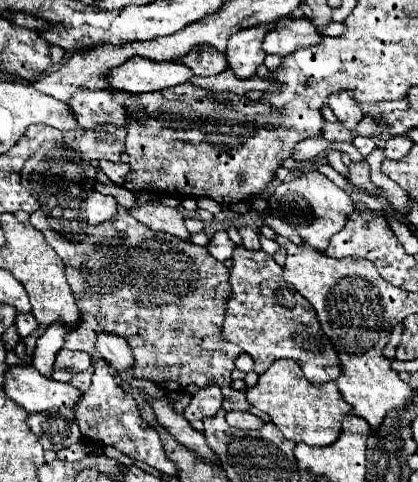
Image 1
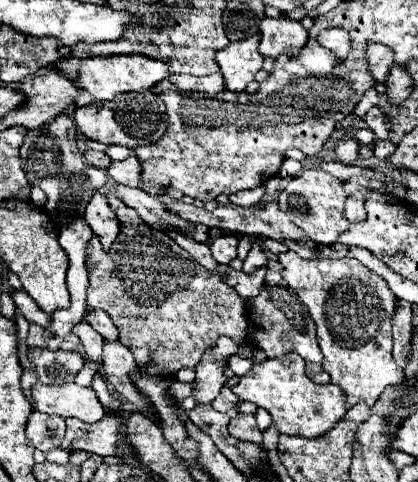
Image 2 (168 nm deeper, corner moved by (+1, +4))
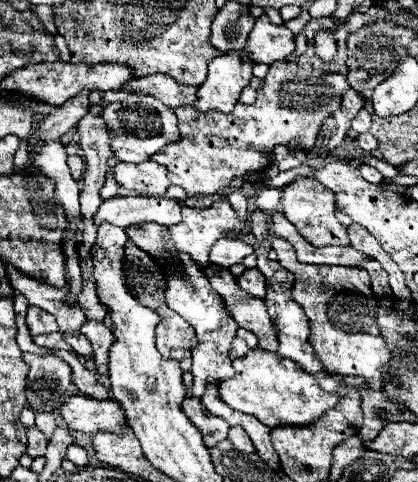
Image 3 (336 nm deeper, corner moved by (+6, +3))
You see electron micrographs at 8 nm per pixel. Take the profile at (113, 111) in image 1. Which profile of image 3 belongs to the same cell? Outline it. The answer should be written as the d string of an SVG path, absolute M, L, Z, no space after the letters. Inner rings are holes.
M132 93L126 99L126 107L122 107L120 103L108 105L100 117L108 125L108 133L112 133L110 147L114 151L114 157L120 161L130 161L130 163L148 161L150 155L158 153L168 141L178 139L176 115L172 107L166 107L154 97L148 97L142 93Z

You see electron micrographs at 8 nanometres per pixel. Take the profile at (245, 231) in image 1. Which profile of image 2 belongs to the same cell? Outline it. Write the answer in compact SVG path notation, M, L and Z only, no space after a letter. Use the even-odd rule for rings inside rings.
M253 244L247 260L243 262L243 272L245 272L245 274L253 274L255 270L263 268L265 264L267 264L267 256L263 254L263 250L261 250L259 244Z

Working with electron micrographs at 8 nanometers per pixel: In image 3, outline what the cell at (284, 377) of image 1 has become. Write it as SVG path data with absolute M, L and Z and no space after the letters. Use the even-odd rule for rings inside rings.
M250 349L246 357L236 359L232 365L236 375L220 383L220 399L232 409L256 415L270 429L280 425L310 425L340 401L338 393L322 391L310 373L306 373L296 361L280 357L278 353Z

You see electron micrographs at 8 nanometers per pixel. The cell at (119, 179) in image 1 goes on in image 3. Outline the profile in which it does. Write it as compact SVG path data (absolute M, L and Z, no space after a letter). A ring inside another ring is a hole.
M154 161L144 163L116 163L114 177L124 187L138 195L166 195L170 181L166 177L166 169Z

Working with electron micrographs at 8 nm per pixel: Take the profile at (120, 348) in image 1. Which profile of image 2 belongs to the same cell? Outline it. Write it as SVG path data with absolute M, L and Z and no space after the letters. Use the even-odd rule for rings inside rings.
M87 306L87 320L89 324L93 324L93 328L105 338L105 340L117 340L117 328L111 322L111 318L103 312L103 310L93 310Z

